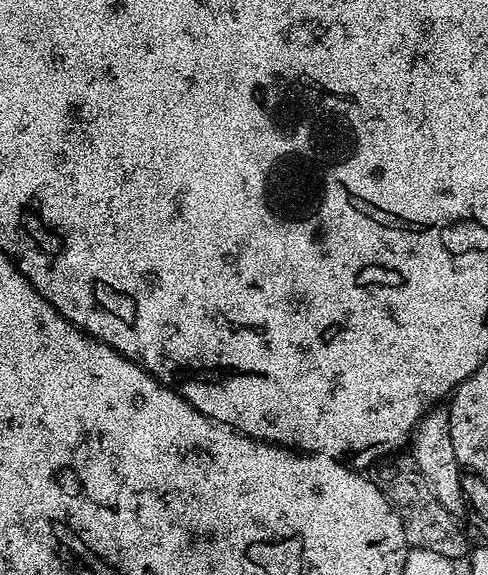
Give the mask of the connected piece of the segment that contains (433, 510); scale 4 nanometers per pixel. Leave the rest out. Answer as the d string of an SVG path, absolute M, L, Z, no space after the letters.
M389 461L386 465L379 466L375 474L378 487L403 523L405 544L410 549L435 551L450 559L458 559L457 557L461 556L464 558L470 552L471 544L469 545L468 539L465 538L464 531L457 526L458 518L449 513L447 507L439 503L439 499L435 499L435 495L429 490L429 484L425 481L425 476L416 465L405 461Z

